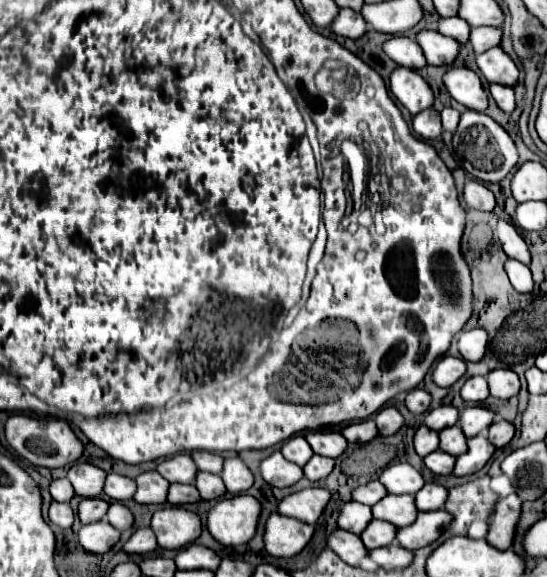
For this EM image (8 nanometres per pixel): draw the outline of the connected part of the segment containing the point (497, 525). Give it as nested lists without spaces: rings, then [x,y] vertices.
[[[513,492],[507,498],[499,500],[499,504],[495,506],[495,514],[491,516],[489,522],[489,534],[487,534],[487,542],[499,550],[507,550],[513,544],[515,538],[515,530],[521,518],[521,506],[523,500],[519,500],[519,496]]]

